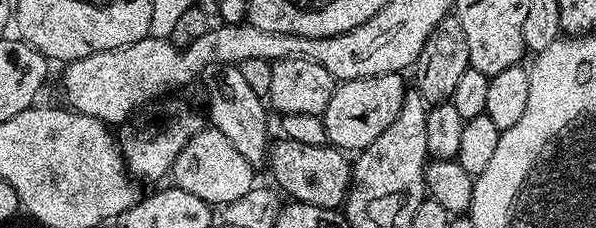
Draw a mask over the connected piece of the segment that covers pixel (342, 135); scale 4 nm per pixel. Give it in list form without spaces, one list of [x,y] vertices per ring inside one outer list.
[[[397,73],[339,82],[321,115],[326,141],[344,152],[358,152],[364,150],[369,144],[373,144],[373,140],[377,140],[377,136],[381,136],[381,132],[385,132],[385,128],[389,128],[389,124],[397,120],[397,112],[401,112],[401,104],[409,89],[408,83],[403,83],[403,78],[402,73]]]

